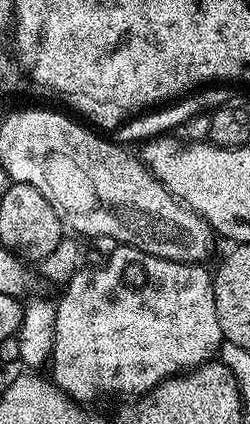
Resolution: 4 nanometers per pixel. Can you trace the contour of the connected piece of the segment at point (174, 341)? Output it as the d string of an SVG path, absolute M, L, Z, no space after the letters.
M146 253L146 263L142 261L142 269L146 271L150 285L146 287L144 295L148 297L150 307L142 309L134 309L134 311L116 311L116 317L110 315L94 315L90 309L92 307L80 307L80 299L78 293L72 293L72 286L68 283L63 284L60 291L60 299L55 300L56 320L54 321L54 345L52 346L52 357L50 360L50 378L57 389L63 395L68 395L74 402L81 405L89 405L95 401L99 395L132 395L128 397L144 397L148 392L153 391L162 381L172 378L173 375L179 375L186 371L191 371L194 367L201 367L203 363L209 362L213 358L212 355L219 349L220 343L225 342L222 329L218 325L218 309L214 305L214 285L212 284L212 275L207 271L207 266L193 265L191 263L179 263L178 261L170 261L162 257L154 257L150 253Z

